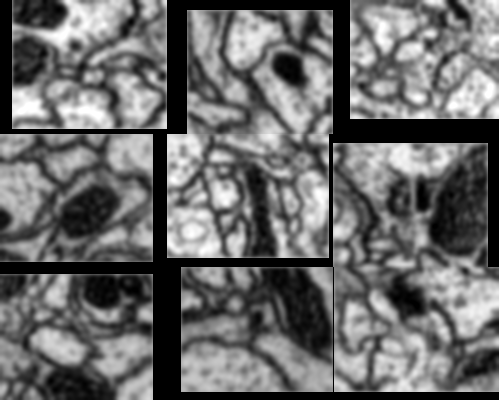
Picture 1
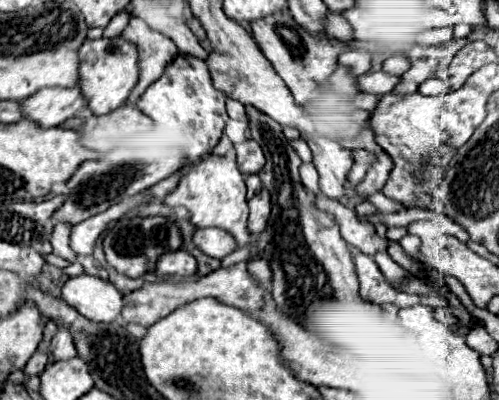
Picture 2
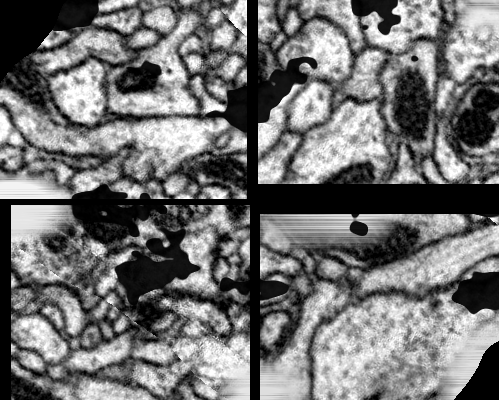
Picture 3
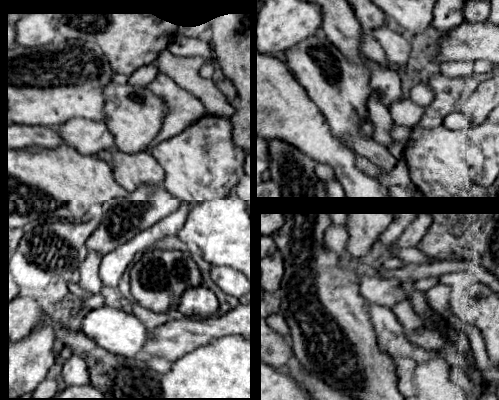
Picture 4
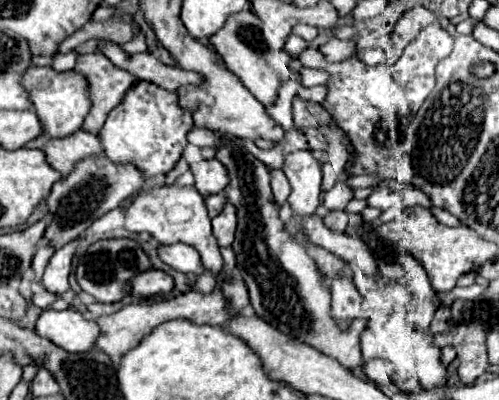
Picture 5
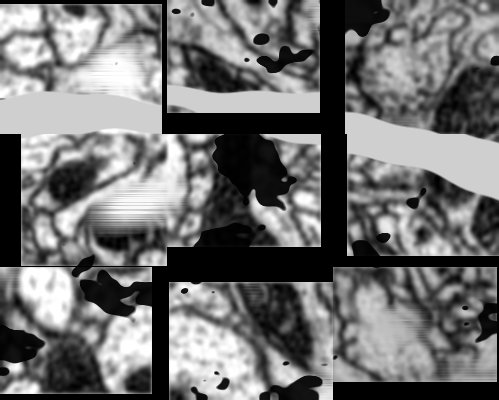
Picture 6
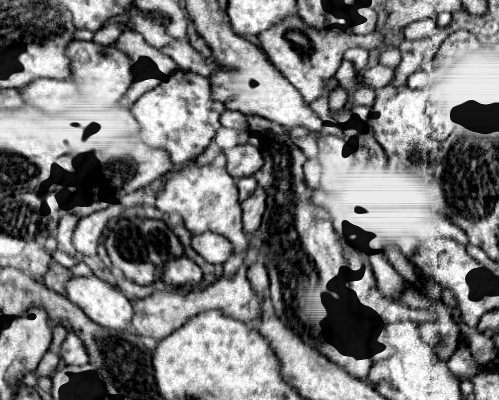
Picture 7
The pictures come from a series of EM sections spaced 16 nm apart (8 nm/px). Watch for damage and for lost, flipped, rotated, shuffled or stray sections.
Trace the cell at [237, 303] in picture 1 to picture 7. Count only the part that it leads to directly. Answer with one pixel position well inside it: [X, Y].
[233, 265]

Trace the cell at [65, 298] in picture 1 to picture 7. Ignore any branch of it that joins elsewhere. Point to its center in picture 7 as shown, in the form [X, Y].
[86, 238]

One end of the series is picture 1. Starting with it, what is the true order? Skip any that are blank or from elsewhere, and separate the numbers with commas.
1, 5, 3, 7, 2, 4, 6

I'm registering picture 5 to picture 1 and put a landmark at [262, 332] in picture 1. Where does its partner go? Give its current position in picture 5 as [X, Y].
[233, 315]

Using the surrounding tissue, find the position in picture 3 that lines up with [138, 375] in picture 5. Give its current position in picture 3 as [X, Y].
[334, 398]

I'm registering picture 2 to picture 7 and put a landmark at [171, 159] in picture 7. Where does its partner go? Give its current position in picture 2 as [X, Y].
[188, 154]

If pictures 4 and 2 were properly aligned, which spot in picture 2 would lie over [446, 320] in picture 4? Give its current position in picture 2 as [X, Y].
[423, 269]

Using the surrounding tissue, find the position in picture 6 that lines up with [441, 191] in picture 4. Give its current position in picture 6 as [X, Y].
[391, 101]

